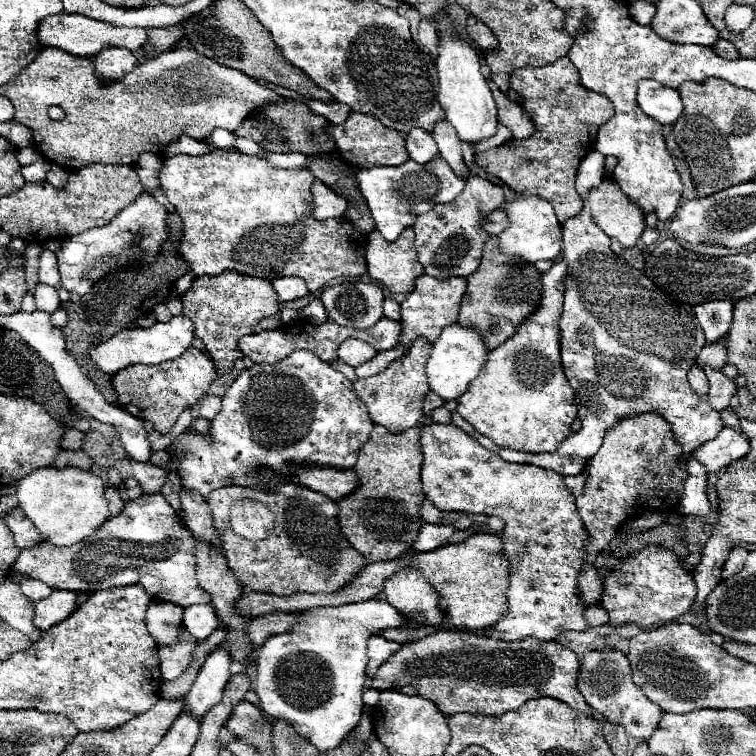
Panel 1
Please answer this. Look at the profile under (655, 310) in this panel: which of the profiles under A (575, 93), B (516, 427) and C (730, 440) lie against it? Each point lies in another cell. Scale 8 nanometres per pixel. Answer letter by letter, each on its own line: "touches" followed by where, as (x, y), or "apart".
A: touches (575, 215)
B: touches (559, 338)
C: touches (707, 441)

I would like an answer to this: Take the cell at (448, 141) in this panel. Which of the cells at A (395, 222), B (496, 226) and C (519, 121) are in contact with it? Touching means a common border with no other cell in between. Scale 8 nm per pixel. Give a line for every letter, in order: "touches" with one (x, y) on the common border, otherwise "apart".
A: touches (451, 167)
B: apart
C: apart

